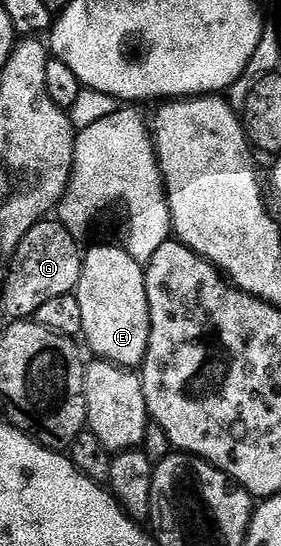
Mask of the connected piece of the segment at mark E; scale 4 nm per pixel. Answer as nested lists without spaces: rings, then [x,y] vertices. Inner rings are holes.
[[[102,244],[99,248],[85,249],[80,270],[80,282],[76,289],[80,304],[80,322],[82,323],[81,339],[86,340],[93,355],[99,360],[107,360],[109,364],[117,364],[120,368],[137,369],[146,357],[148,334],[150,333],[150,311],[146,294],[146,274],[143,265],[126,252],[125,247],[114,244]]]

